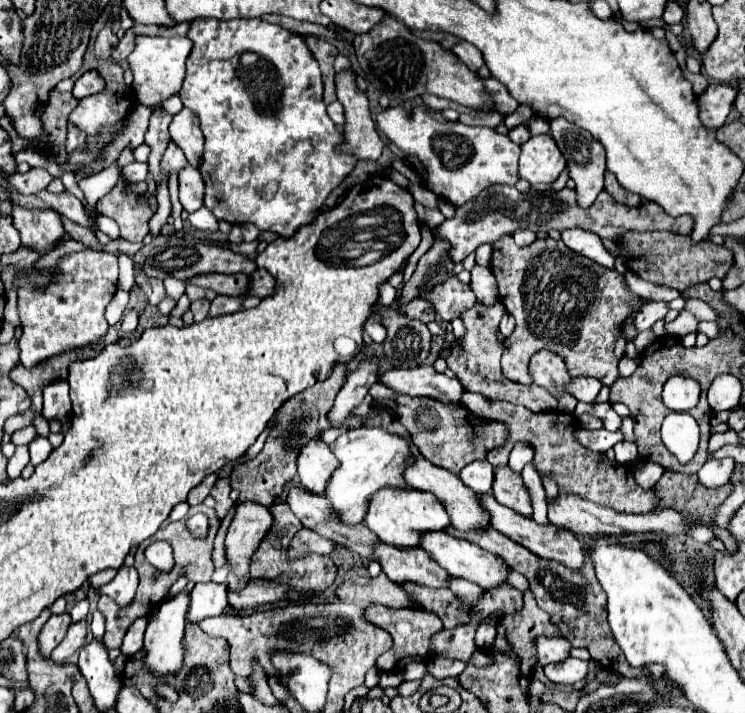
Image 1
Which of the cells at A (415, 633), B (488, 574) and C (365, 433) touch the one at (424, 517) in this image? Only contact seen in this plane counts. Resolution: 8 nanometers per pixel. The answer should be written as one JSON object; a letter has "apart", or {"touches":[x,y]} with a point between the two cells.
{"A":"apart","B":{"touches":[427,531]},"C":{"touches":[377,491]}}

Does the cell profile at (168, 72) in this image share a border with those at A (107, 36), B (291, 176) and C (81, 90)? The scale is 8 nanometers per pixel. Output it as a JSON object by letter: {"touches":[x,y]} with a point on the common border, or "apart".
{"A":{"touches":[133,94]},"B":{"touches":[185,63]},"C":"apart"}

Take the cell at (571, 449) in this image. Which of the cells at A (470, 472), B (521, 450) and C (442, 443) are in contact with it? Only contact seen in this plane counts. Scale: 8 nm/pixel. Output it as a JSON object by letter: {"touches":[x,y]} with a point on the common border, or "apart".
{"A":{"touches":[490,463]},"B":{"touches":[517,443]},"C":{"touches":[489,420]}}

